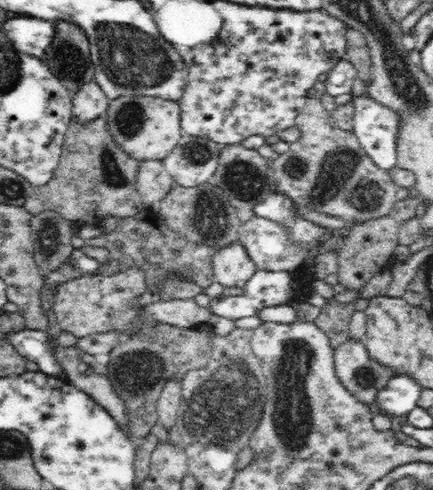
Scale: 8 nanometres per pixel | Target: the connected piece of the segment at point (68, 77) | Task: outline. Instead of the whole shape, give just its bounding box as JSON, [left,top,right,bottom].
[44,19,94,94]

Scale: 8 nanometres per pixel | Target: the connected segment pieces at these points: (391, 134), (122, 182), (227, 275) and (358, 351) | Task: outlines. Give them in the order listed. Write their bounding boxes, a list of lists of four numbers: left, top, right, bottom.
[[352,95,401,171],[22,115,142,225],[212,238,257,288],[334,339,397,405]]

